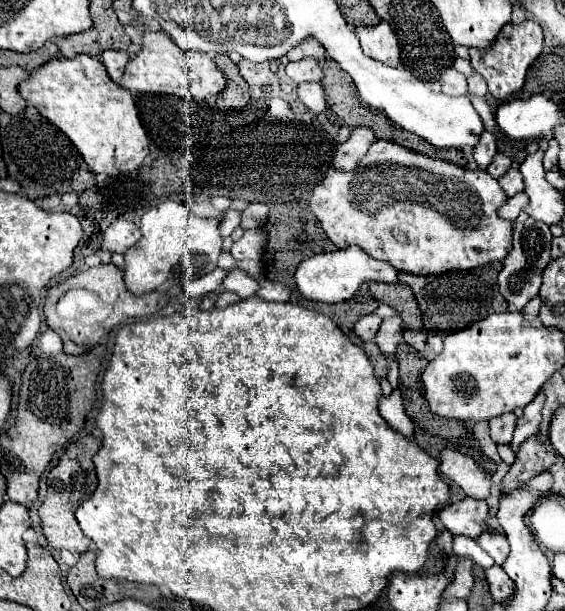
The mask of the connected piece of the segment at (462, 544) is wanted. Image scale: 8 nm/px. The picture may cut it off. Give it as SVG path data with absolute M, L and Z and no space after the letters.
M455 537L455 541L453 541L453 551L455 551L455 555L459 555L459 557L471 557L479 567L483 567L483 569L489 569L495 561L477 545L477 541L469 541L469 539L465 539L465 537Z

